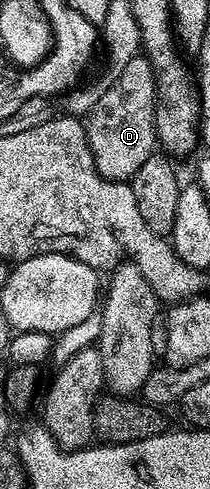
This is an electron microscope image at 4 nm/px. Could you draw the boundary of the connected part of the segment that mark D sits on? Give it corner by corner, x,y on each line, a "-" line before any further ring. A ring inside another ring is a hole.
137,56
125,65
119,79
107,86
105,95
88,115
85,123
94,163
103,178
110,178
113,182
133,179
140,164
144,164
144,160
155,153
159,145
156,132
157,103
158,89
150,59

